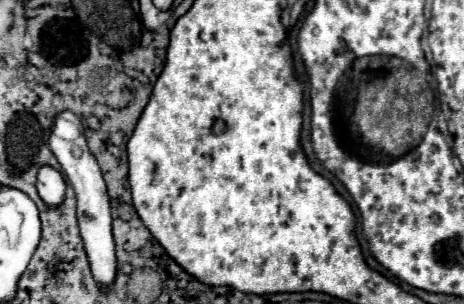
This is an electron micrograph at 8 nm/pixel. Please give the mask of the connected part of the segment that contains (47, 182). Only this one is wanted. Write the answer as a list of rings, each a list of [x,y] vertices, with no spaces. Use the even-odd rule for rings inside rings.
[[[42,166],[38,170],[36,188],[38,188],[40,198],[48,206],[56,206],[56,204],[60,204],[60,200],[64,200],[66,182],[64,182],[64,178],[62,178],[62,174],[58,170],[54,170],[52,166]]]

